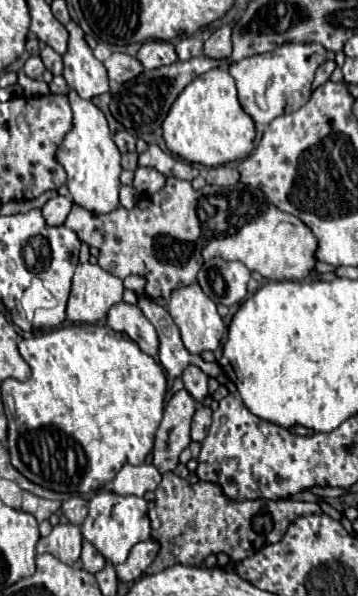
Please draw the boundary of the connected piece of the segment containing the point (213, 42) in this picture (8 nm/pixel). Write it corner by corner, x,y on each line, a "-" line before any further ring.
233,23
219,27
207,41
205,41
205,55
207,57
229,57
231,55
231,33
233,33

